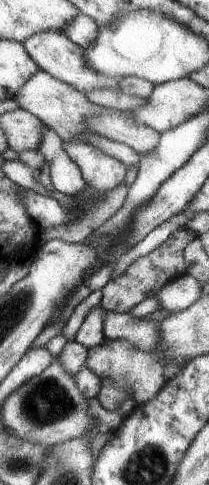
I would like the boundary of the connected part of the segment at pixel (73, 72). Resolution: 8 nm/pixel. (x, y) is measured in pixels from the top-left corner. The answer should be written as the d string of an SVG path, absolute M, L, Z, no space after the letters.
M37 31L31 37L27 37L25 41L21 41L24 52L37 65L38 69L43 69L49 73L51 77L71 85L75 91L81 94L91 91L91 89L113 89L118 91L117 83L120 77L105 77L105 75L97 75L95 71L91 71L85 61L83 61L83 49L75 45L62 35L59 31Z

